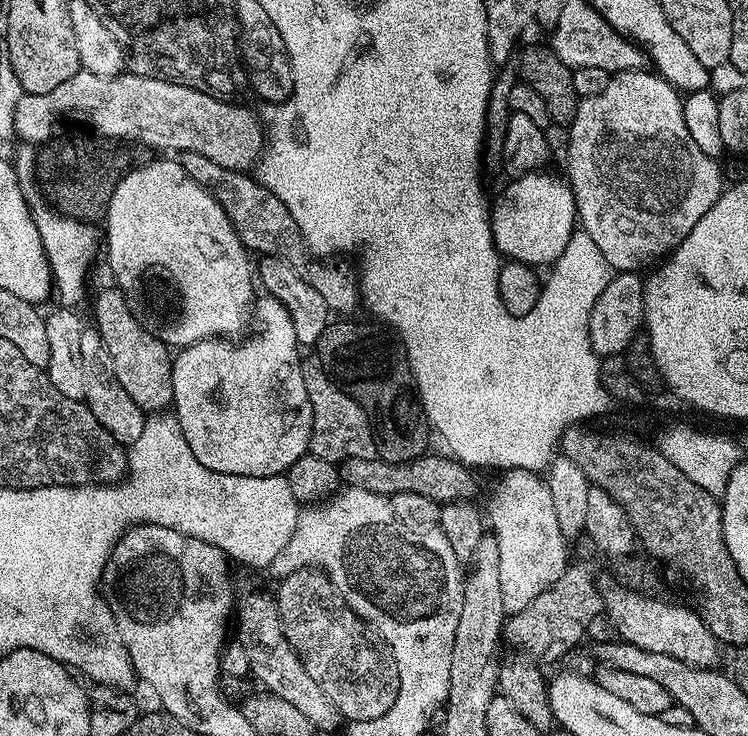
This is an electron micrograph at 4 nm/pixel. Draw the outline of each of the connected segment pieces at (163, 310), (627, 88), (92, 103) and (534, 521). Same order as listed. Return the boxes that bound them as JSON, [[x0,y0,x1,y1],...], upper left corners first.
[[106,158,254,350],[566,71,726,272],[13,70,266,172],[489,468,570,610]]

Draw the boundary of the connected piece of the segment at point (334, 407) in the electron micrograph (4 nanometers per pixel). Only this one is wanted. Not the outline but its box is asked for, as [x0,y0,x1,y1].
[301,354,376,465]

